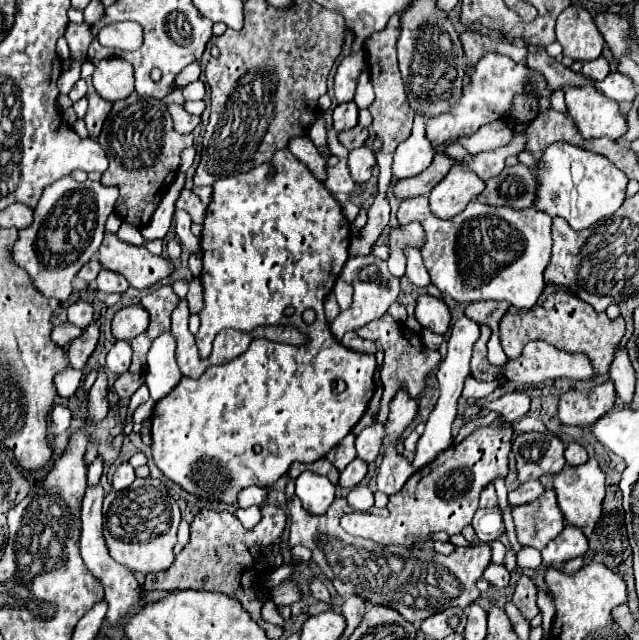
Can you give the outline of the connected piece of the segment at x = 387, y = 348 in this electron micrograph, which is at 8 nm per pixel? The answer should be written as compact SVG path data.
M389 314L381 316L381 320L373 320L361 328L355 330L361 338L365 340L373 340L377 344L381 344L383 348L383 354L385 354L385 362L383 362L383 368L381 368L381 380L383 380L383 396L381 396L381 402L379 402L379 410L377 410L377 416L375 420L385 424L387 420L387 414L389 414L389 402L391 398L397 394L399 388L407 388L409 394L413 398L421 396L423 390L427 388L427 378L429 374L439 366L441 362L441 354L437 350L429 350L425 348L425 344L421 344L421 336L417 332L411 332L407 326L403 326L401 322L393 320Z

